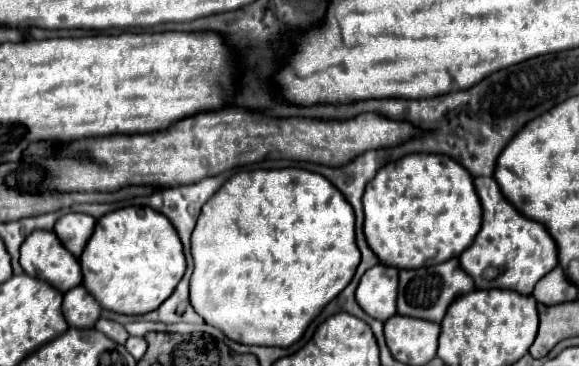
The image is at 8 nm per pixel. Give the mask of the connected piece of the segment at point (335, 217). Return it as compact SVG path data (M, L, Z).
M255 169L255 171L239 171L235 173L201 209L197 219L193 237L191 237L191 253L195 261L195 269L191 275L191 305L203 317L205 323L221 329L229 339L235 339L243 345L271 345L271 347L289 347L293 345L309 327L309 323L323 311L323 307L337 297L353 279L355 269L359 265L361 253L355 243L355 213L353 207L323 179L323 175L315 175L305 169Z

